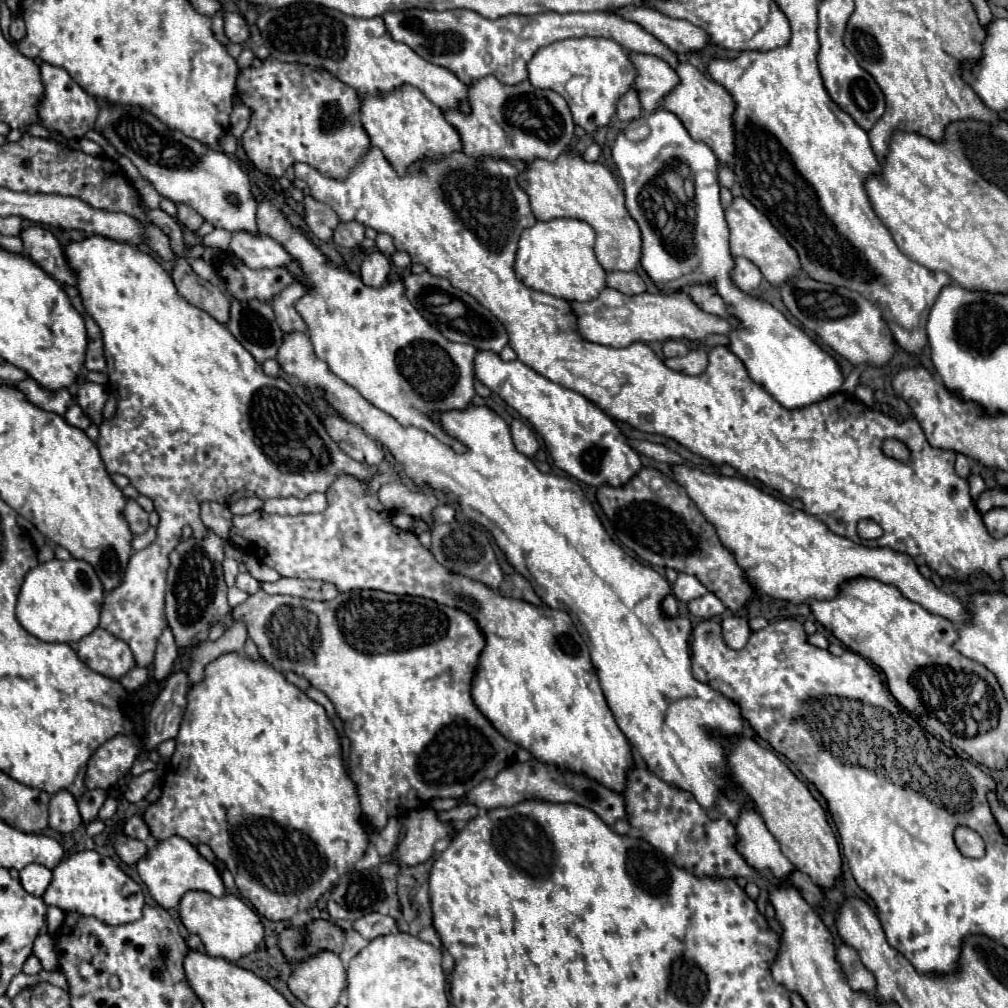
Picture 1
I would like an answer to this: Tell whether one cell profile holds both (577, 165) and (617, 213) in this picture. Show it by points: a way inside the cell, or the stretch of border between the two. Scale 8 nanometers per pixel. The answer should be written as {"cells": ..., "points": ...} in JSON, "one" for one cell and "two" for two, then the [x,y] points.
{"cells":"one","points":[[609,206]]}

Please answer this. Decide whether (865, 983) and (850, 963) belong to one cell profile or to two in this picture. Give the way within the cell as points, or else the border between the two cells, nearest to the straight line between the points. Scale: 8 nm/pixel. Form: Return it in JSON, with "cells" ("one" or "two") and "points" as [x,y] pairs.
{"cells":"one","points":[[851,977]]}

